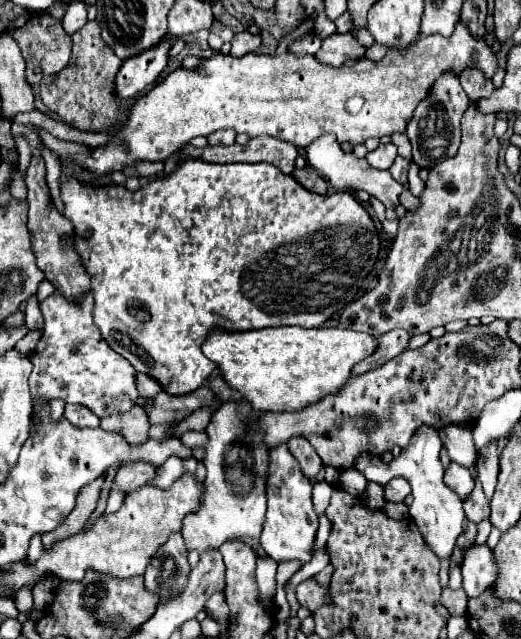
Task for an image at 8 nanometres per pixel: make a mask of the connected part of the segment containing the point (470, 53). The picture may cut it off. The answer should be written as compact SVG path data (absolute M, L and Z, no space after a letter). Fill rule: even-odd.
M458 22L452 36L444 38L440 34L420 34L418 44L408 48L408 52L388 52L382 60L372 62L368 58L360 58L352 66L328 68L314 60L314 56L294 56L294 54L246 54L242 58L232 58L224 54L210 56L202 60L196 70L178 68L170 72L160 84L156 84L150 92L138 98L130 106L128 120L124 126L114 134L114 138L92 152L86 154L72 154L70 160L80 168L92 172L94 176L104 176L112 172L122 172L126 166L136 166L138 160L144 162L160 162L178 152L184 144L188 144L196 136L208 136L220 128L234 128L238 134L246 132L250 138L254 136L274 136L278 140L290 142L294 146L306 146L316 136L326 132L336 134L338 142L350 142L352 146L362 144L368 138L382 138L392 136L394 132L404 132L408 120L412 120L416 106L428 96L432 84L444 74L454 72L460 76L466 68L478 68L484 78L492 78L498 64L496 56L486 44L484 38L474 38L470 30Z

